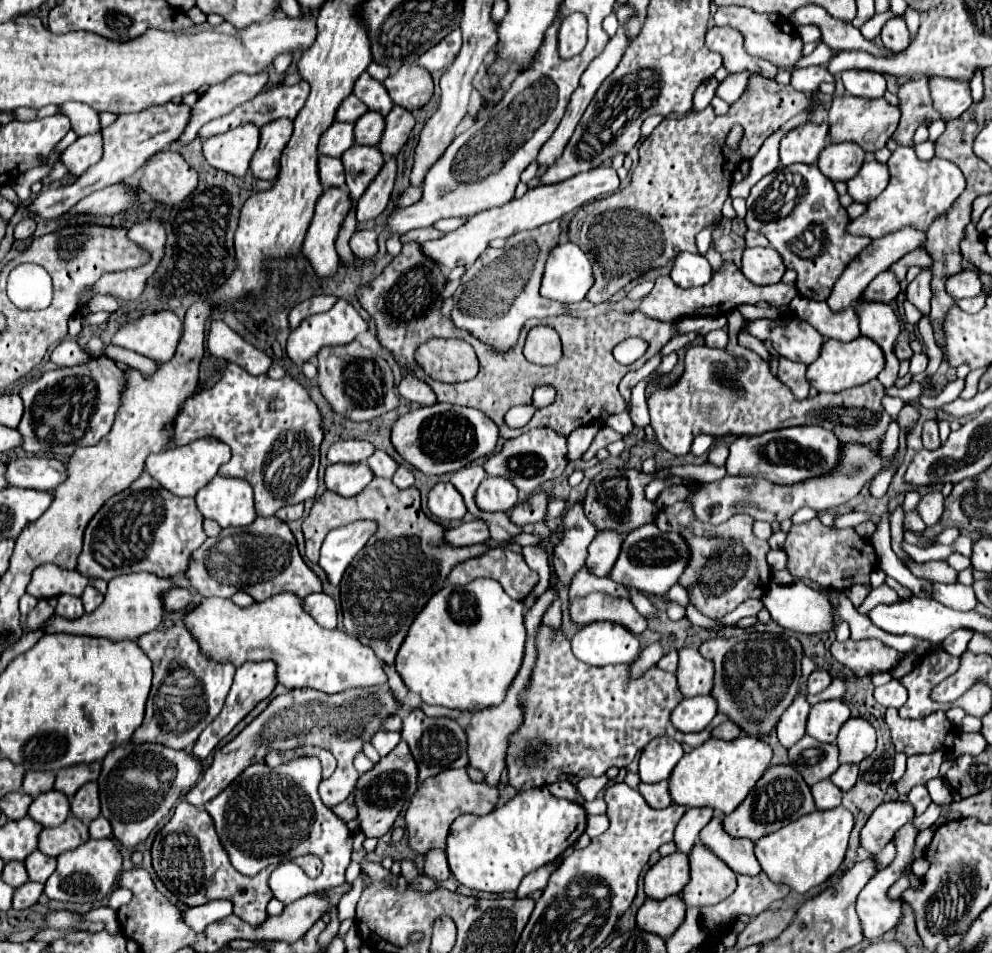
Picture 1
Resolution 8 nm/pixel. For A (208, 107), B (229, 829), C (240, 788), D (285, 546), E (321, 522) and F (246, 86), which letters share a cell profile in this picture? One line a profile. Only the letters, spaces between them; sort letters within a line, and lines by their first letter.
A F
B C
D
E

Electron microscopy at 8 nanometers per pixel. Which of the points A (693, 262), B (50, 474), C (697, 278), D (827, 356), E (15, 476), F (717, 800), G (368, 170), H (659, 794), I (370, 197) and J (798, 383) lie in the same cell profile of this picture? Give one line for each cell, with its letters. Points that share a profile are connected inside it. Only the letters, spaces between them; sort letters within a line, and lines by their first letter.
A C
B E
D
F
G
H
I
J

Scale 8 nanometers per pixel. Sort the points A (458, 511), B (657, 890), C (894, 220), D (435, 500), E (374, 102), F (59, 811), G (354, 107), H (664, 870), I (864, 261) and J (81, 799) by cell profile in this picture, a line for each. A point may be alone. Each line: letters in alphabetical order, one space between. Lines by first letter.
A D
B H
C
E
F
G
I
J

